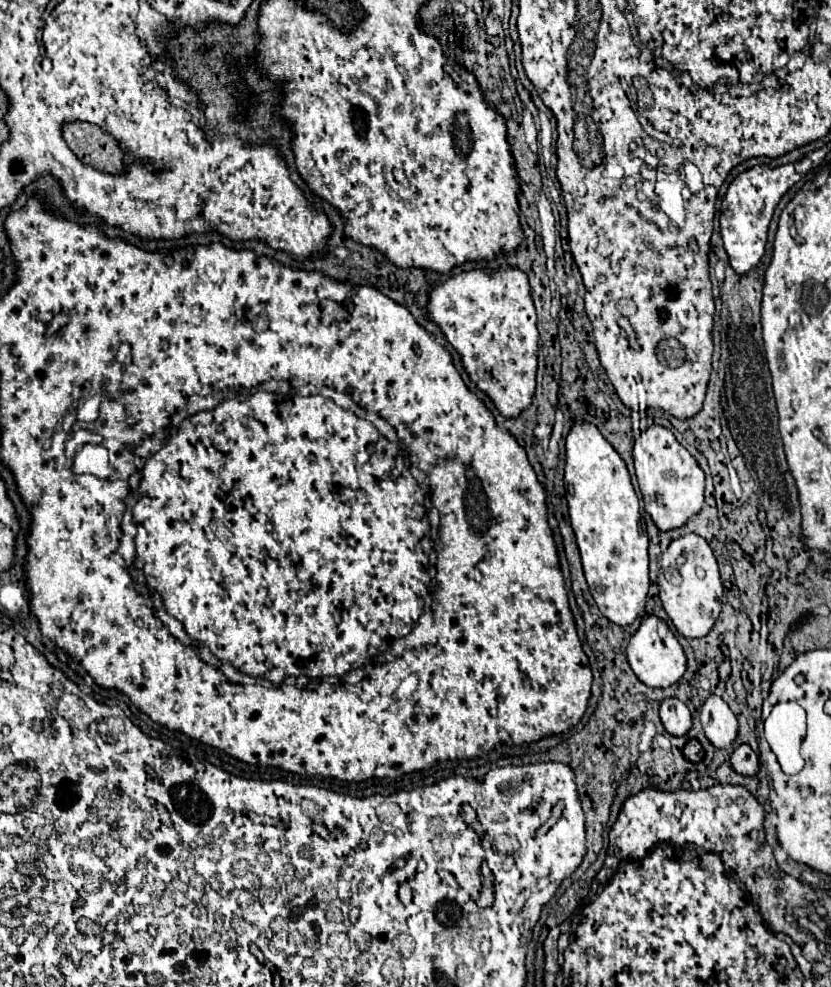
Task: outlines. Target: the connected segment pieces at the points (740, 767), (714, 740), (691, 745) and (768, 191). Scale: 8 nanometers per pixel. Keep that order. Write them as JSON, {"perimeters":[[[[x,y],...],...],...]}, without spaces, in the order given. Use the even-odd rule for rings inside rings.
{"perimeters":[[[[740,745],[734,749],[730,763],[740,775],[756,775],[758,773],[758,755],[750,749],[750,745]]],[[[710,695],[706,699],[706,703],[700,709],[700,721],[706,737],[714,747],[728,749],[734,743],[738,721],[736,721],[736,715],[720,697]]],[[[690,739],[690,741],[686,743],[686,747],[683,748],[683,755],[688,761],[698,763],[698,761],[704,757],[704,749],[702,745],[698,743],[698,740]]],[[[786,163],[780,167],[768,167],[768,165],[756,165],[732,179],[728,185],[728,193],[722,201],[722,215],[720,215],[720,233],[724,241],[724,249],[730,257],[730,265],[736,269],[736,273],[748,273],[752,267],[758,265],[758,261],[764,255],[766,239],[768,239],[768,225],[774,213],[776,203],[780,197],[788,191],[790,185],[794,185],[800,179],[800,173],[796,173],[794,163]]]]}

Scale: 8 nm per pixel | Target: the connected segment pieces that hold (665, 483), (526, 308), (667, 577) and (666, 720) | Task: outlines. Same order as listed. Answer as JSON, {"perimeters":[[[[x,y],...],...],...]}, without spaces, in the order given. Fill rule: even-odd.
{"perimeters":[[[[654,425],[642,431],[634,443],[634,467],[638,487],[642,491],[644,509],[660,531],[682,527],[692,515],[702,509],[704,503],[704,473],[696,459],[676,441],[672,431]]],[[[502,267],[498,271],[454,275],[444,285],[432,289],[428,319],[440,325],[450,345],[462,355],[466,371],[492,397],[504,417],[516,417],[530,405],[536,387],[539,332],[526,273]],[[480,367],[490,371],[492,381],[476,377]]],[[[690,533],[670,543],[670,547],[664,551],[660,559],[658,589],[660,589],[662,607],[672,619],[680,635],[684,635],[686,639],[694,639],[710,633],[710,629],[714,627],[720,615],[720,607],[722,607],[720,597],[724,589],[722,589],[716,557],[712,555],[712,549],[708,547],[706,539]]],[[[676,697],[664,699],[660,703],[660,719],[662,719],[664,729],[674,737],[686,735],[692,729],[690,709]]]]}

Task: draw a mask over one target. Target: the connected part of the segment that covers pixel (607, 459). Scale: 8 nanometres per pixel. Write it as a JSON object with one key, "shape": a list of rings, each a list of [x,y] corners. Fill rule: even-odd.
{"shape":[[[574,423],[566,437],[564,483],[570,523],[590,593],[608,621],[630,625],[644,611],[650,587],[648,535],[642,527],[638,497],[626,463],[592,423]]]}

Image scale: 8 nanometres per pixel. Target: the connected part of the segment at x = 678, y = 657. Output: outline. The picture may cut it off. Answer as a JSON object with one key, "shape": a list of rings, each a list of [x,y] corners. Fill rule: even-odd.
{"shape":[[[648,615],[640,623],[638,631],[632,635],[632,639],[626,647],[626,655],[628,655],[628,663],[630,663],[632,671],[636,673],[636,677],[648,687],[670,687],[686,671],[686,655],[678,643],[678,639],[670,631],[670,627],[656,615]]]}

